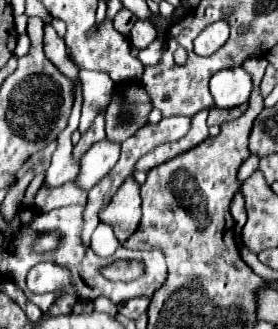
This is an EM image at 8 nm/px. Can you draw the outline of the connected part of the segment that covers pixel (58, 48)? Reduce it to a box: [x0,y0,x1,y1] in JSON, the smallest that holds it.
[43,23,77,79]

